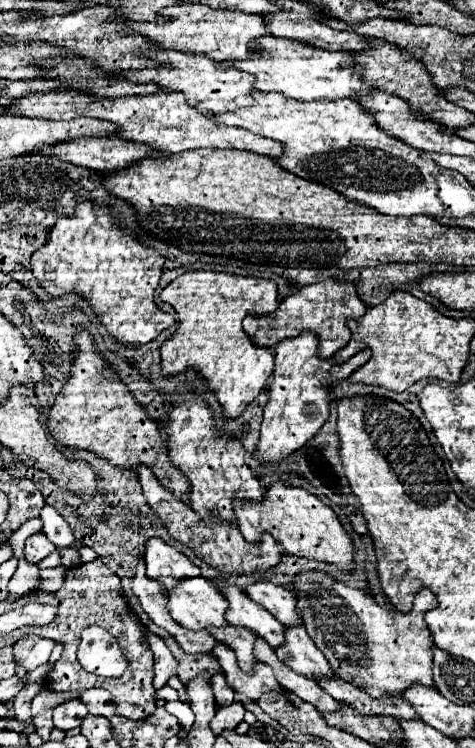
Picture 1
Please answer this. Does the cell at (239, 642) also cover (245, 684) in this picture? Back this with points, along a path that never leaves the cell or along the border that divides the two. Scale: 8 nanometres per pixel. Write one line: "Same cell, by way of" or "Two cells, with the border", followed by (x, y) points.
Two cells, with the border (217, 643), (224, 644), (231, 651), (234, 651), (238, 666), (248, 674), (253, 675), (259, 661)

